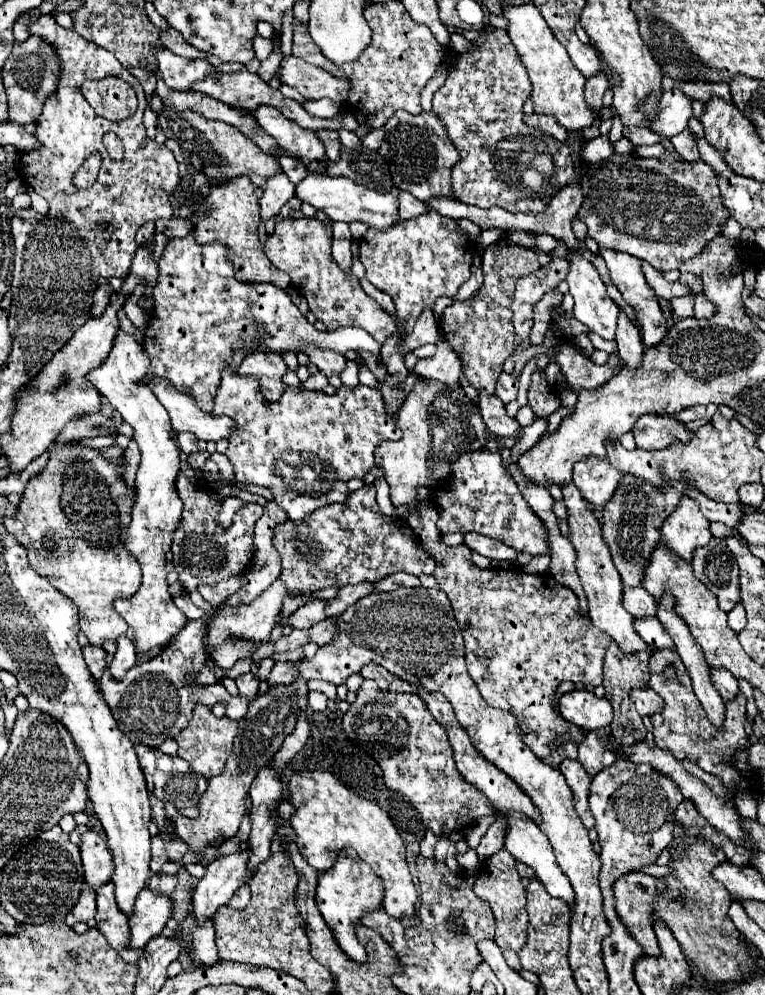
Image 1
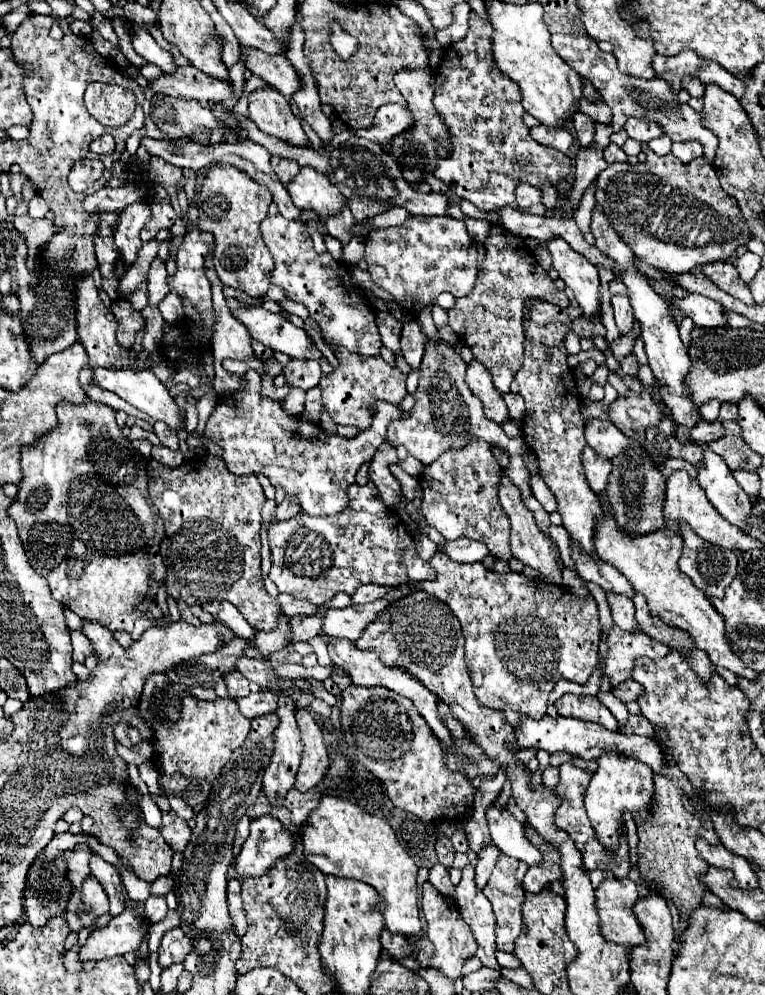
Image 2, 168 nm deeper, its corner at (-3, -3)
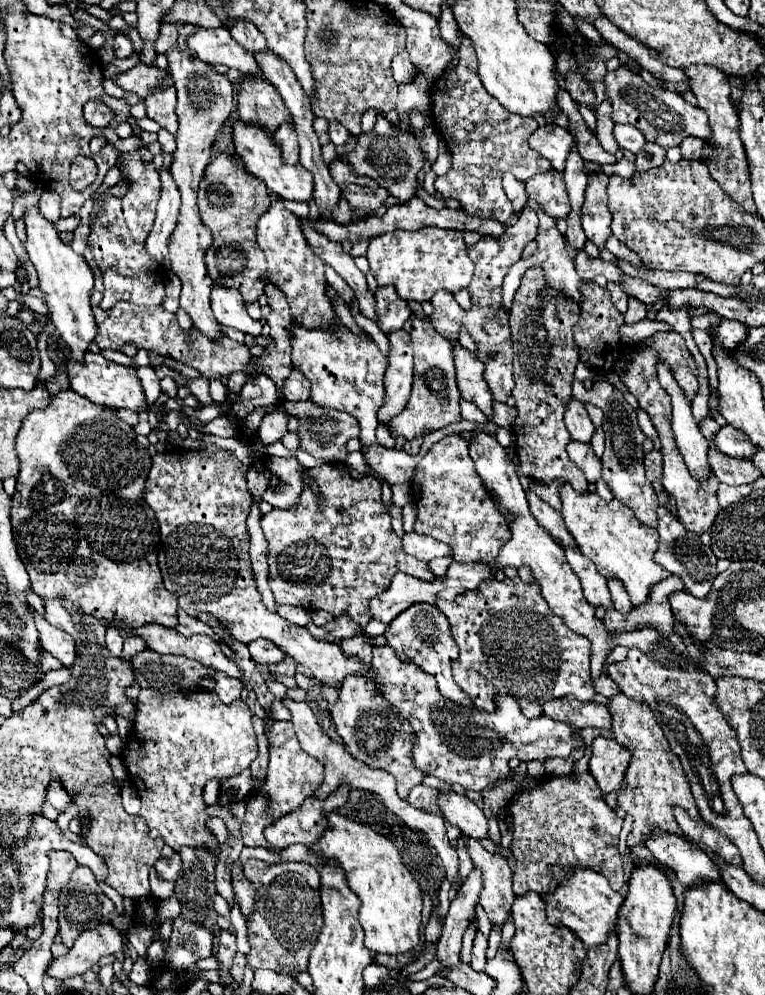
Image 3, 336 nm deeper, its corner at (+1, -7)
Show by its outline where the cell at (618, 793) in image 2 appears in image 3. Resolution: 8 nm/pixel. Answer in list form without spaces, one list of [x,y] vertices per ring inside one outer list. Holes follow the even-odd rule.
[[[594,738],[590,774],[596,778],[602,794],[620,794],[624,788],[624,774],[628,770],[630,754],[624,746],[610,738]]]

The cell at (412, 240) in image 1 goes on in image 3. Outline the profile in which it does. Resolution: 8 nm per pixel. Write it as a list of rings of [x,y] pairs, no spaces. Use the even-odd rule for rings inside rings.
[[[426,226],[424,230],[396,230],[370,240],[366,258],[378,286],[394,286],[406,302],[426,302],[438,290],[456,294],[466,288],[474,274],[474,262],[466,254],[464,232]]]

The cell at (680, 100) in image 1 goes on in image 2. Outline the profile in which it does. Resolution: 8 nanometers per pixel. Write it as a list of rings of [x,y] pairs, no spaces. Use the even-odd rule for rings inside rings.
[[[628,118],[624,124],[624,130],[636,142],[650,142],[652,138],[658,138],[662,134],[660,126],[646,122],[644,118]]]

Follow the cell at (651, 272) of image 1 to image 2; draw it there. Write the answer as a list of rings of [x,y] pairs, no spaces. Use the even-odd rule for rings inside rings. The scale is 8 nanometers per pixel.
[[[688,292],[688,298],[684,298],[684,302],[676,302],[676,308],[692,318],[698,328],[722,328],[728,324],[724,306],[720,302],[694,292]]]

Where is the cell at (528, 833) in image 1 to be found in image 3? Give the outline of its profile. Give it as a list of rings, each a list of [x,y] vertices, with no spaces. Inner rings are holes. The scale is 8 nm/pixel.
[[[448,792],[444,796],[438,796],[440,814],[456,824],[466,836],[472,838],[488,838],[488,820],[484,812],[464,794]]]

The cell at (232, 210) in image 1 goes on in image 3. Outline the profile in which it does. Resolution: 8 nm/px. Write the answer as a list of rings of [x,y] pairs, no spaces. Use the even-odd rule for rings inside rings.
[[[226,154],[216,156],[204,172],[198,190],[198,208],[204,226],[214,236],[206,252],[206,268],[216,286],[240,290],[244,302],[256,302],[266,286],[266,258],[256,244],[256,222],[268,210],[268,188],[256,176],[246,174]]]

